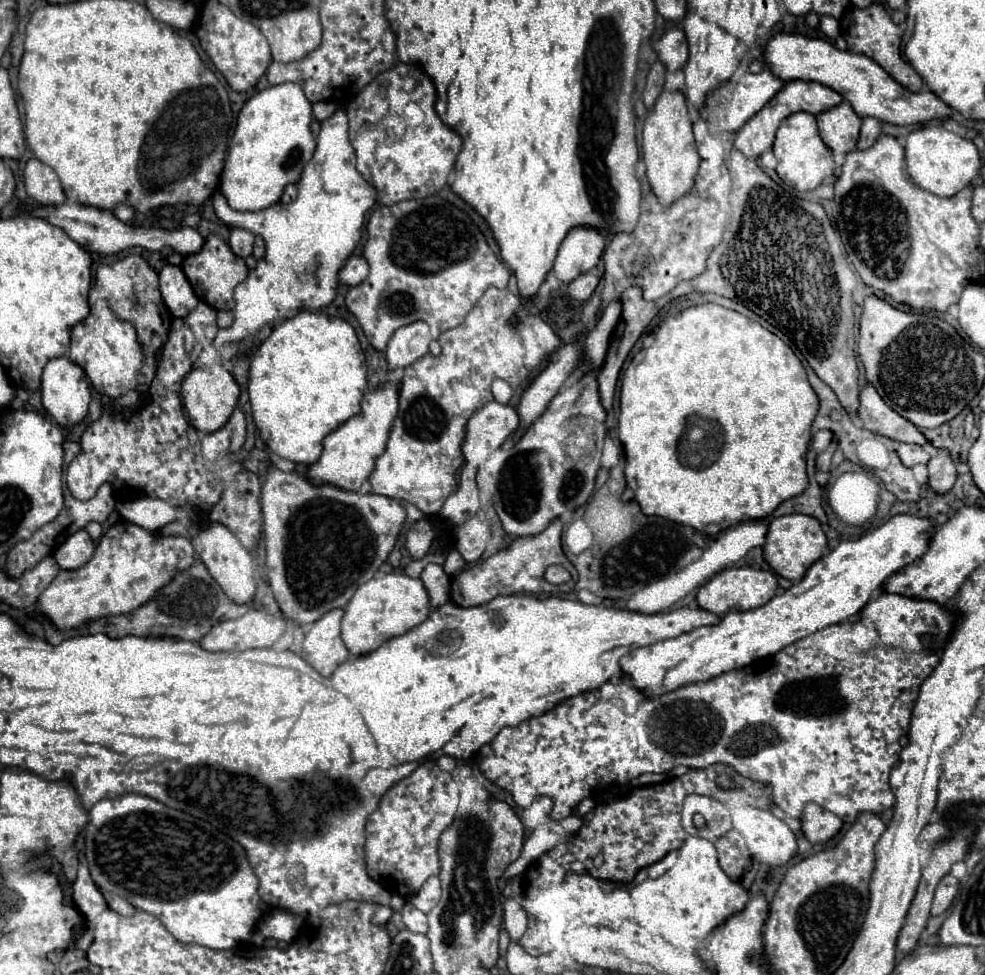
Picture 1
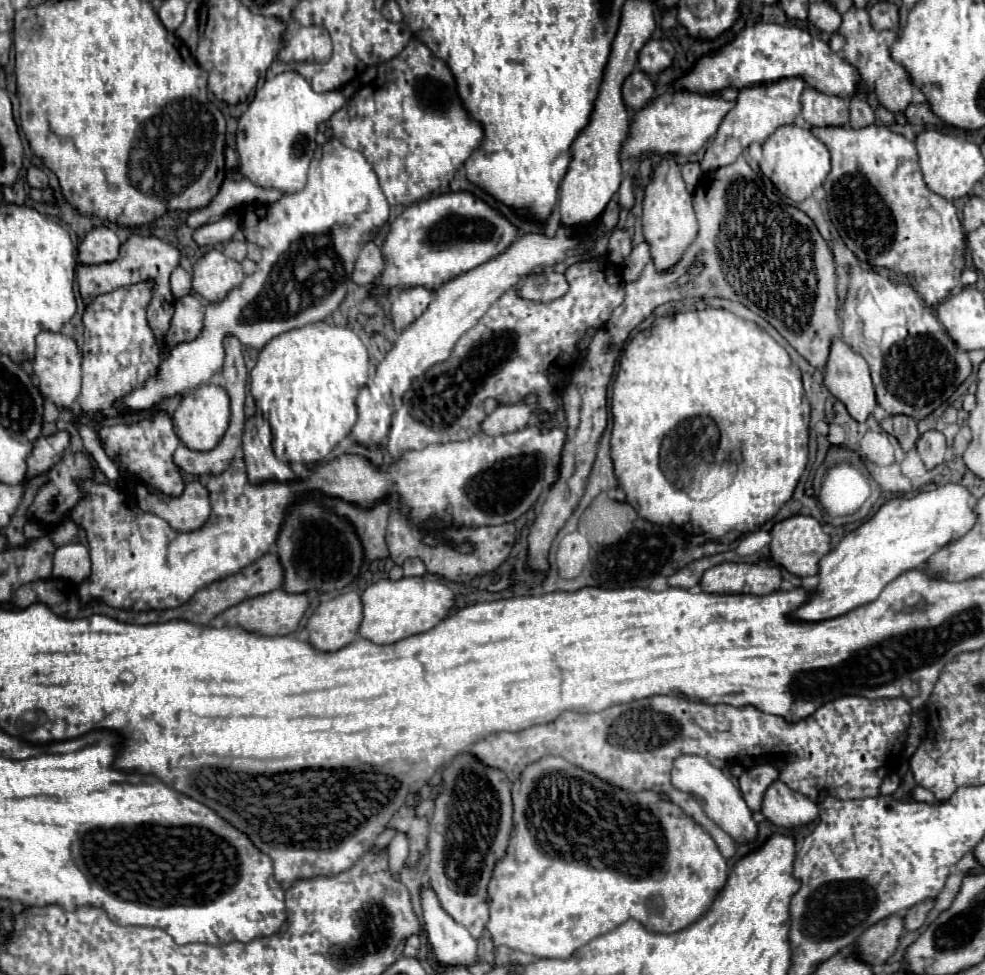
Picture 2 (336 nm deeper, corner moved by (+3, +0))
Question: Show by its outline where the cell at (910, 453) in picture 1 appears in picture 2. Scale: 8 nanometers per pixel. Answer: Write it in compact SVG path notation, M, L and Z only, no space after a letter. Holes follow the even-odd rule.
M889 417L881 423L881 429L893 435L905 453L915 449L919 433L917 433L917 421L913 417Z

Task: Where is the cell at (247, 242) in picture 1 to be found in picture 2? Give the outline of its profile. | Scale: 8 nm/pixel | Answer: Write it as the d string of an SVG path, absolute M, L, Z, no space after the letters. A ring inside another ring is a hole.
M231 239L225 243L225 249L223 253L235 261L243 261L247 257L247 243L245 241L237 241L237 239Z

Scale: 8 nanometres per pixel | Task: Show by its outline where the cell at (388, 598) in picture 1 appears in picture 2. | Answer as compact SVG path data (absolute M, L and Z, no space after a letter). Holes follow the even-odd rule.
M403 577L397 581L379 579L363 591L361 601L363 621L359 625L359 635L377 645L389 645L405 637L425 633L447 617L453 605L453 591L433 577Z

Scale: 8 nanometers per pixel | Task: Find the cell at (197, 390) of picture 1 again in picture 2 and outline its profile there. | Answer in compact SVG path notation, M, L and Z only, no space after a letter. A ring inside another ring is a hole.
M201 385L197 387L195 391L183 395L177 411L173 413L173 425L175 425L175 433L179 435L181 443L187 445L189 449L195 449L195 451L207 451L207 449L213 449L223 433L227 431L227 425L229 425L229 395L223 387L219 385Z

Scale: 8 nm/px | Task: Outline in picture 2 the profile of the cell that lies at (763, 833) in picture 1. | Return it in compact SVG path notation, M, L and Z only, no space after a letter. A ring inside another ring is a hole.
M683 755L683 757L677 757L675 763L673 763L671 783L673 783L675 789L693 795L695 801L703 807L707 817L711 821L715 821L725 833L729 833L737 843L749 843L749 841L757 839L759 827L757 827L757 823L753 819L753 813L747 807L741 791L735 787L735 783L731 781L731 776L726 770L721 771L721 769L713 767L703 757Z

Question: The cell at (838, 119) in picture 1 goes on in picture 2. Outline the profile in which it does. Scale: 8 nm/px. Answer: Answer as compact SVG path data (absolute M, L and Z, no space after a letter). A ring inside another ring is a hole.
M807 87L801 105L801 117L811 127L845 127L849 123L849 103L841 97L829 97Z

